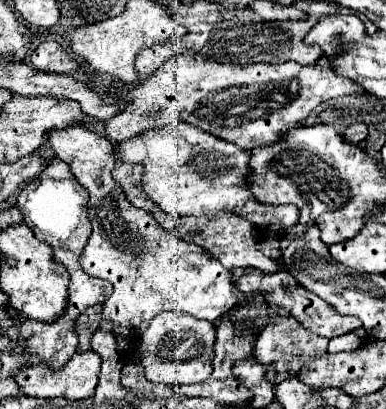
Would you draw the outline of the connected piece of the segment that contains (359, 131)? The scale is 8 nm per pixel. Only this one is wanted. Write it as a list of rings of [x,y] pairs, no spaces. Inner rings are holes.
[[[352,123],[352,125],[344,127],[344,141],[346,143],[356,145],[362,139],[366,139],[366,135],[368,135],[368,125],[366,123]]]

